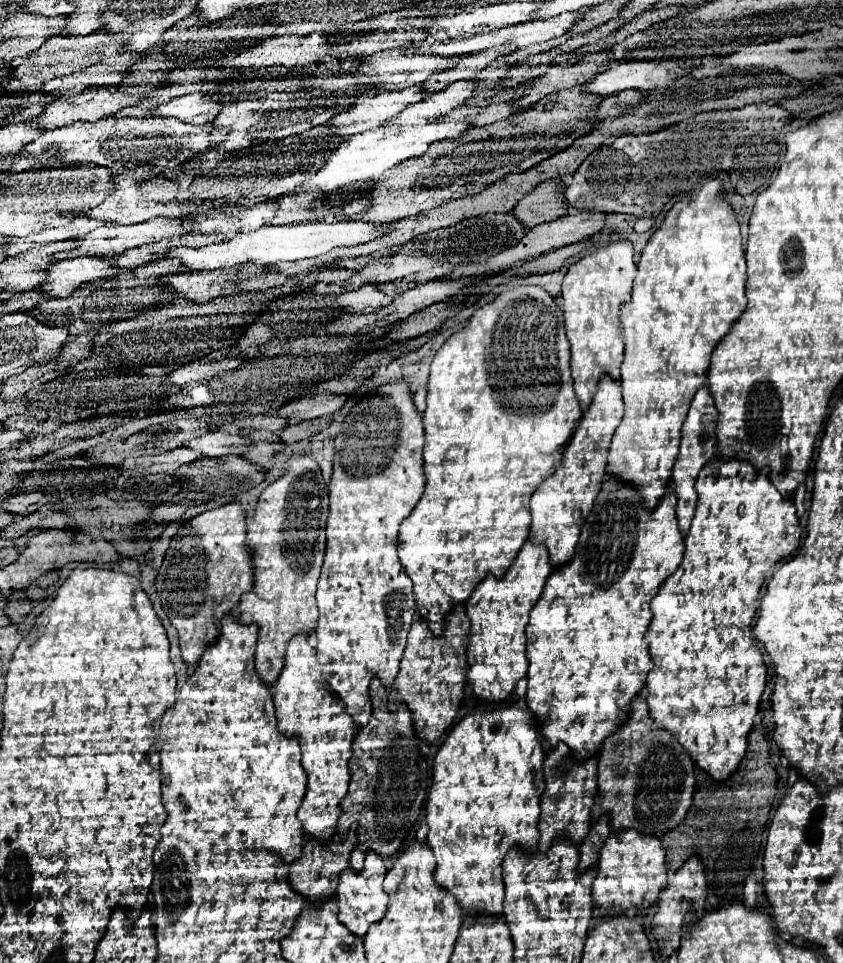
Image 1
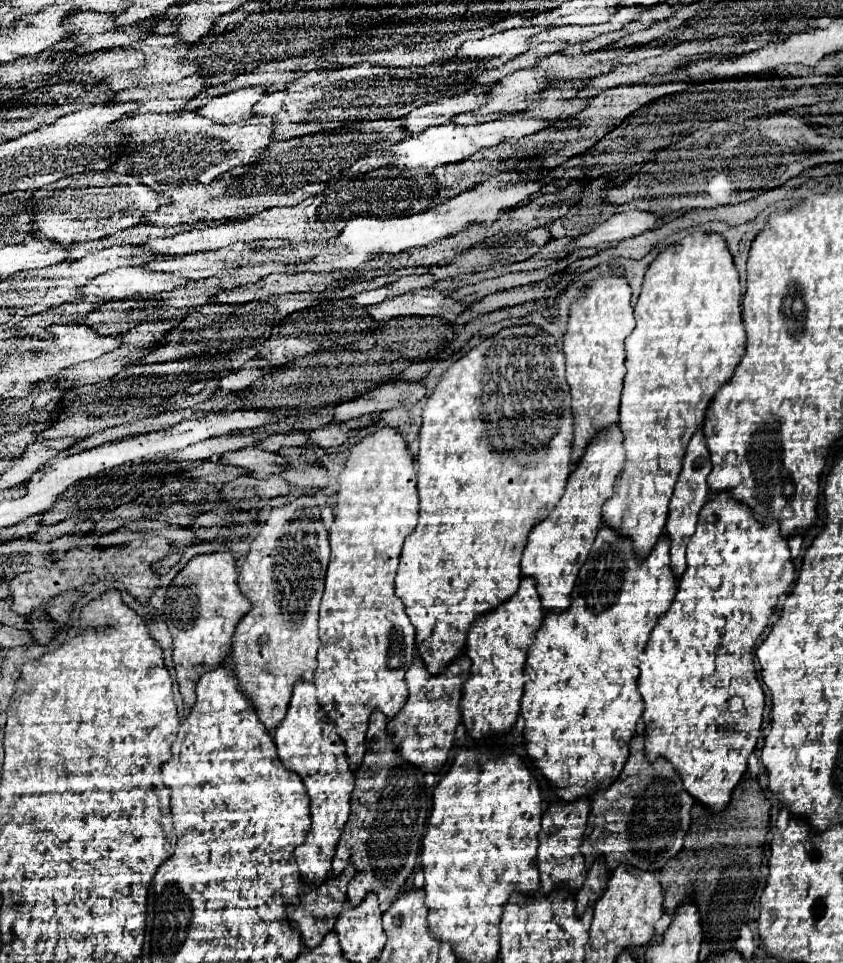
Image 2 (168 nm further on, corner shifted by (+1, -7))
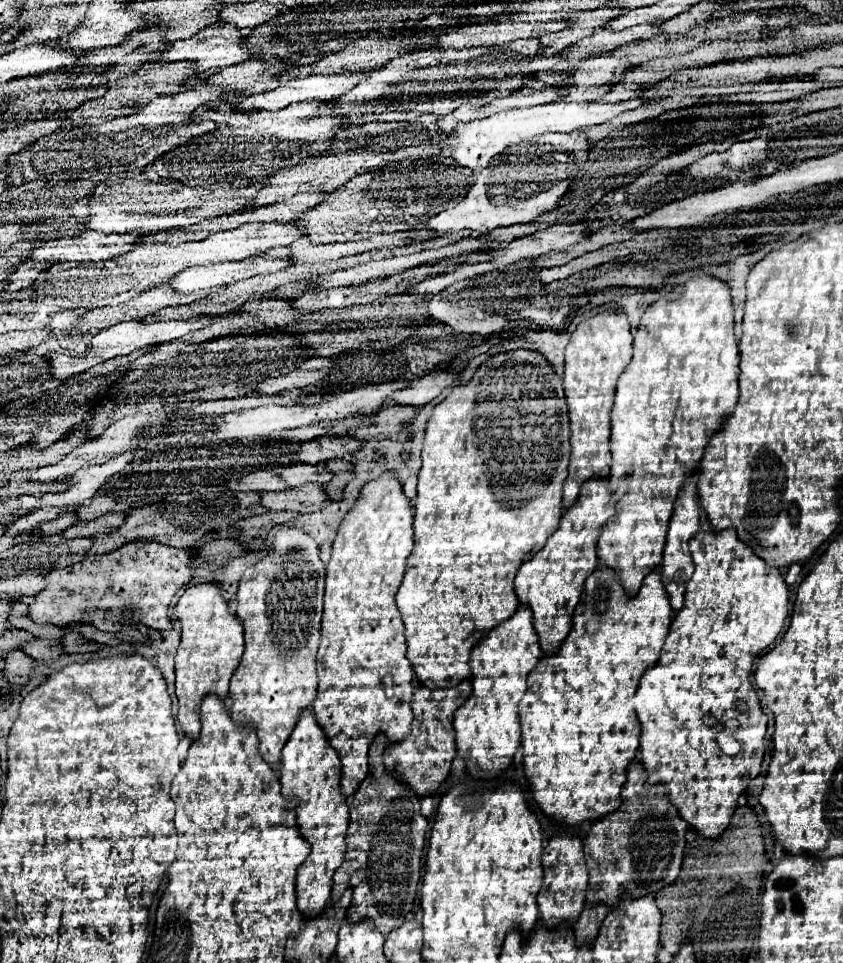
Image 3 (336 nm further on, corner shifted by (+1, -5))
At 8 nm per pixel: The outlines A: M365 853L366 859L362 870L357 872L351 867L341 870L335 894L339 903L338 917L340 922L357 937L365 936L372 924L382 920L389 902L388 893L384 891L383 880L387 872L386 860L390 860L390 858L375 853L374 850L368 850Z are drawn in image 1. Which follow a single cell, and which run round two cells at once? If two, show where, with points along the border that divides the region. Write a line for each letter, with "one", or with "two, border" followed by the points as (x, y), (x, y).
A: one

